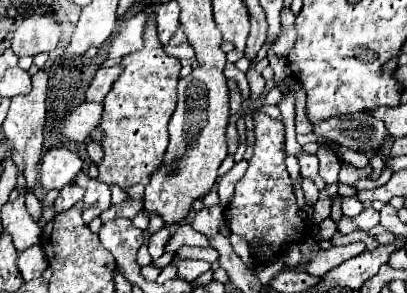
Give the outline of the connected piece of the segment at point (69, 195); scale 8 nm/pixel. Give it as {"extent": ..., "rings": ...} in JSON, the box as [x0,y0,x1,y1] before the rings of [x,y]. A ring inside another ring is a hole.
{"extent":[54,184,84,212],"rings":[[[76,184],[64,186],[64,188],[60,190],[56,202],[54,202],[54,204],[56,204],[56,212],[66,212],[66,210],[72,208],[78,200],[82,200],[82,196],[84,196],[84,190],[82,190],[80,186],[76,186]]]}

